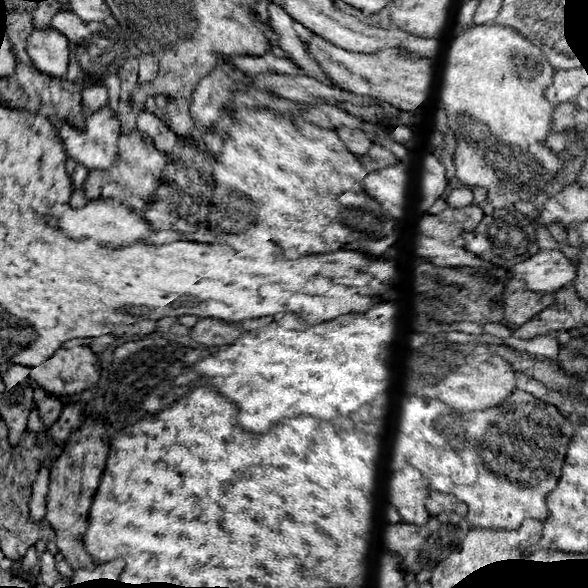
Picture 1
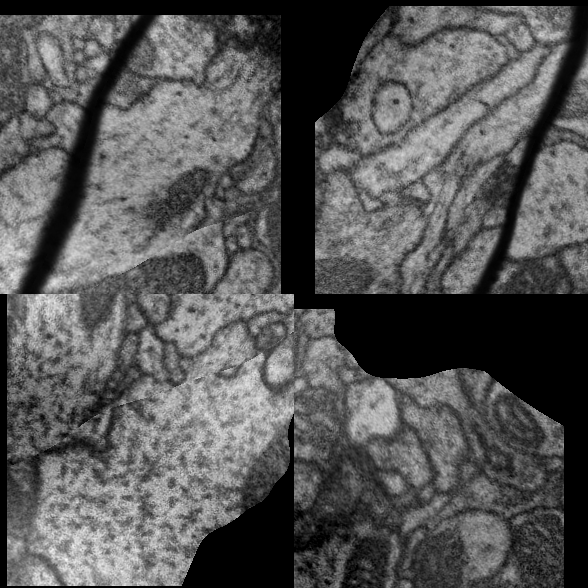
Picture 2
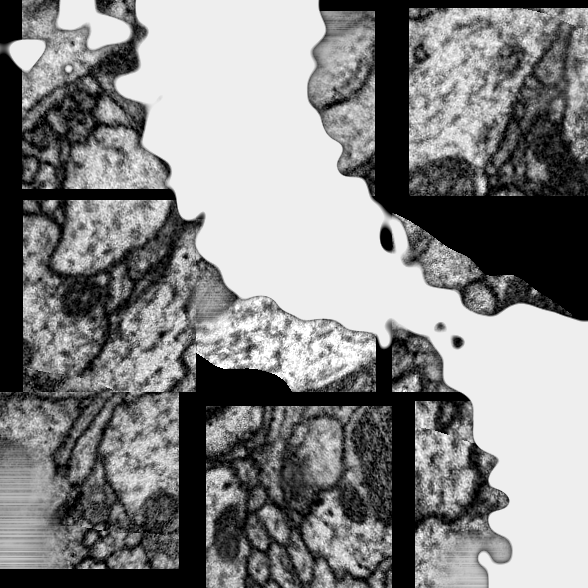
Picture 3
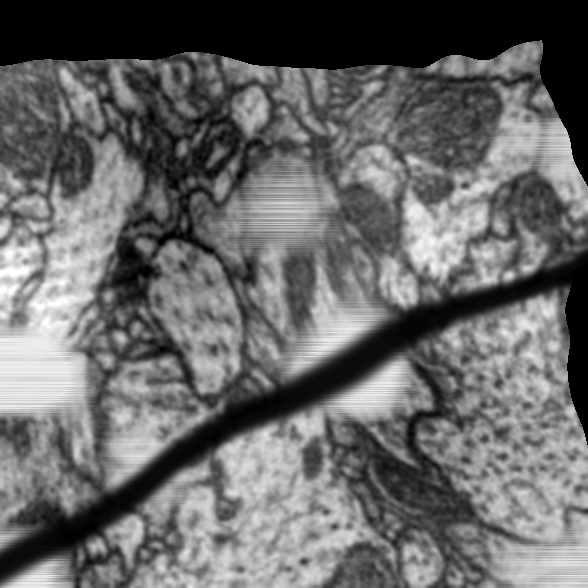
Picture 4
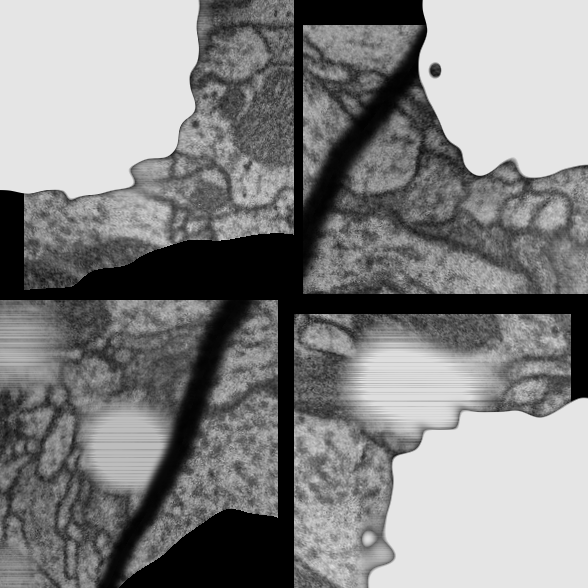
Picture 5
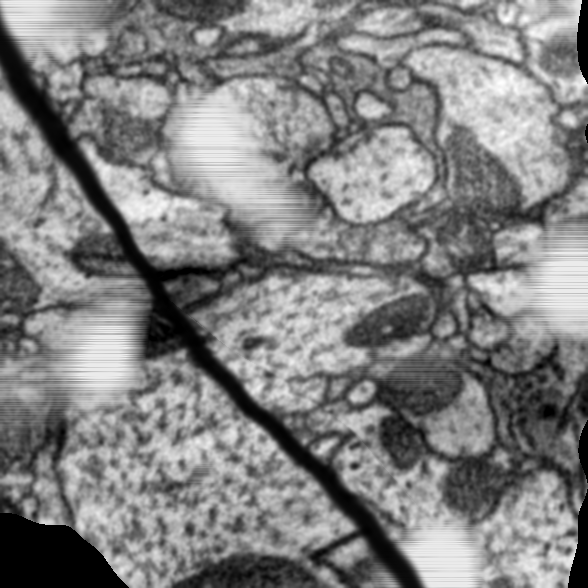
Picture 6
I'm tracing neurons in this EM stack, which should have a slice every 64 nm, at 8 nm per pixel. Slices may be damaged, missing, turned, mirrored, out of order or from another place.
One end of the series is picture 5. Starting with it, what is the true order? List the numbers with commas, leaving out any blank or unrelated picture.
5, 3, 4, 1, 2, 6

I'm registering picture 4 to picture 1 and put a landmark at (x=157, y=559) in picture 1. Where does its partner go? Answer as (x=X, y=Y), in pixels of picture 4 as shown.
(x=574, y=477)

